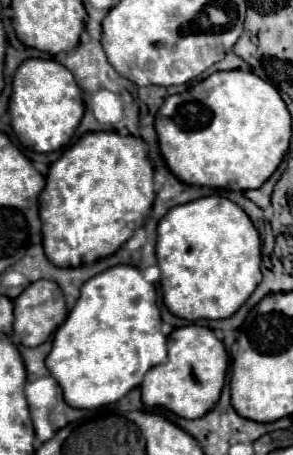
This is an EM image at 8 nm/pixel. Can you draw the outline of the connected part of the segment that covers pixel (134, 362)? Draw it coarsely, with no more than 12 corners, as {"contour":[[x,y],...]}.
{"contour":[[86,281],[46,367],[98,409],[166,361],[154,285]]}

